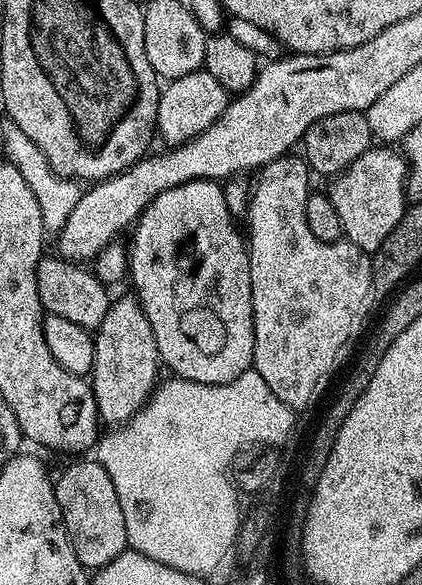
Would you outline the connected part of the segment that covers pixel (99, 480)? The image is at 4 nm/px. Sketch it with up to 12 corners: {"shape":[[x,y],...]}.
{"shape":[[92,457],[55,480],[78,561],[128,547],[114,481]]}

